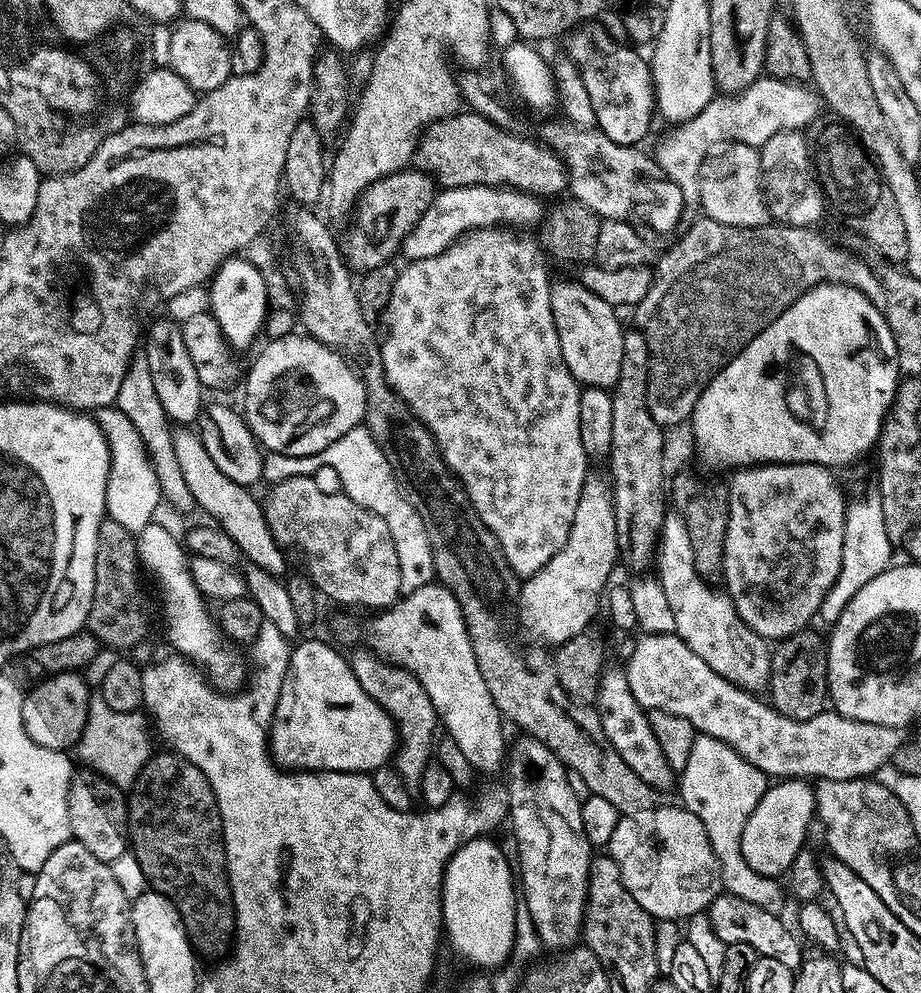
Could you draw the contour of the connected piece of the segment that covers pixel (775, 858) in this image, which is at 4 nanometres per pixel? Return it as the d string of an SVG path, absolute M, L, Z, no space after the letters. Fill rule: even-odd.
M784 778L779 782L768 786L761 800L750 814L749 820L742 830L741 852L746 864L758 874L780 878L784 871L787 873L793 867L796 855L804 848L804 839L808 836L808 827L816 816L816 790L807 779L804 778Z

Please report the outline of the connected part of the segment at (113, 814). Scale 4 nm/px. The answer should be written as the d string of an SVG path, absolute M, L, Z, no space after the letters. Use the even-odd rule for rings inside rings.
M91 774L73 779L68 791L68 813L70 814L70 826L72 827L72 840L80 843L87 855L98 858L104 864L116 862L123 852L127 853L130 848L128 839L128 802L125 793L99 774Z

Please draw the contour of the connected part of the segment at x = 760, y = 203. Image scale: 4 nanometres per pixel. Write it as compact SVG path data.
M729 144L709 155L701 166L700 205L703 215L726 226L761 228L769 223L770 205L760 178L760 153L745 144Z

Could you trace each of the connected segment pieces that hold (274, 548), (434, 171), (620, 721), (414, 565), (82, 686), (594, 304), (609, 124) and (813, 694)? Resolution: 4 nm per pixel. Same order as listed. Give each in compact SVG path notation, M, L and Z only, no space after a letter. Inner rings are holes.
M180 426L172 433L174 451L178 457L178 462L182 468L182 474L186 480L191 494L194 496L195 503L204 510L209 521L215 522L220 529L234 542L239 545L241 555L248 560L251 565L266 570L270 574L281 578L287 577L288 560L284 557L285 549L281 541L270 530L268 520L264 516L263 503L251 496L251 491L245 485L238 482L230 482L218 466L214 466L214 458L206 450L206 446L200 440L199 435L191 427Z
M464 110L440 120L425 131L416 146L414 164L419 171L430 174L441 189L458 186L513 188L541 198L565 191L568 188L568 168L563 158L547 144L514 133L498 127L487 116Z
M623 671L612 672L599 682L599 691L594 697L595 707L600 714L600 724L604 728L604 736L612 749L646 782L653 790L673 787L674 770L666 762L662 754L662 746L658 746L658 738L654 738L654 730L650 730L648 712L641 708L634 694L628 691L628 678Z
M367 426L346 430L338 442L330 442L314 458L315 466L334 466L340 478L343 495L350 497L358 506L378 514L386 526L390 526L390 538L394 538L394 550L398 550L398 570L400 571L400 590L407 594L436 580L436 567L432 543L426 534L426 526L408 497L404 495L400 483L392 473L386 454L370 434Z
M63 672L40 681L29 692L22 700L22 719L29 738L43 748L71 749L87 722L90 687L85 677L80 672Z
M572 278L552 284L550 310L554 314L554 326L558 330L558 346L562 346L562 358L577 384L584 388L615 388L618 376L622 374L622 338L626 331L625 325L620 325L620 320L616 317L619 316L617 309L612 308L610 302L602 302L602 298L598 298L594 290L582 286L579 279Z
M599 22L581 23L571 36L572 45L567 55L580 71L586 94L590 94L596 115L595 127L604 132L610 142L639 145L639 140L647 134L656 112L656 91L652 85L649 61L645 57L643 60L636 53L639 51L635 47L615 40Z
M805 630L796 632L779 641L772 652L770 677L771 707L778 709L786 718L805 720L825 711L828 698L828 654L826 640L822 635Z

